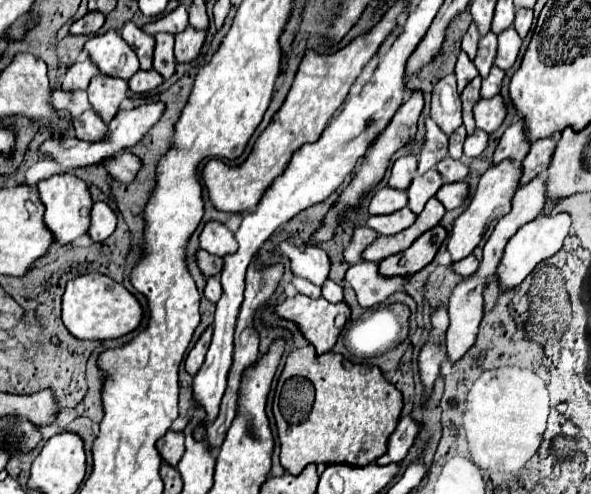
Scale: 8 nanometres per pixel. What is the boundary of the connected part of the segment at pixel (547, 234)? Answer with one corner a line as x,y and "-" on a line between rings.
556,213
556,215
538,215
538,217
532,219
530,223
522,225
522,227
516,231
516,235
508,241
506,249
504,249
504,255
502,255
502,261
500,261
500,265
504,267
504,271
502,271
502,269
498,271
500,287
502,287
502,289
510,289
510,287
522,283
524,277
530,275
532,269
534,269
540,261
544,261
544,259
548,259
550,255
554,255
554,253
562,247
564,239
566,239
566,235
568,235
570,223
572,223
572,219
570,219
568,213

